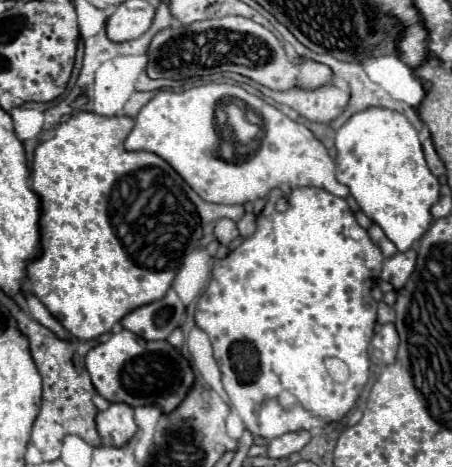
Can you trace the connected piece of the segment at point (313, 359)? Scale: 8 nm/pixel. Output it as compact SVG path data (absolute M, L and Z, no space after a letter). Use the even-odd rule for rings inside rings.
M300 187L288 197L288 211L278 213L274 205L280 197L282 191L272 189L266 207L258 215L254 235L224 259L216 259L212 281L196 305L196 323L212 341L230 407L236 409L252 435L268 441L284 433L310 431L340 421L354 407L370 375L368 345L374 335L378 305L370 291L384 261L368 231L356 223L346 199L318 187ZM328 357L346 363L348 379L344 383L328 375L324 367ZM284 393L294 395L300 405L284 407L280 401Z

